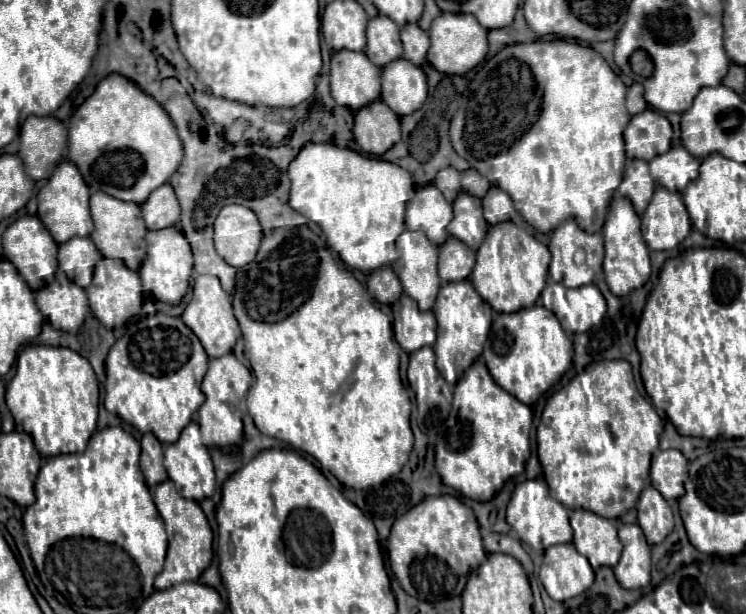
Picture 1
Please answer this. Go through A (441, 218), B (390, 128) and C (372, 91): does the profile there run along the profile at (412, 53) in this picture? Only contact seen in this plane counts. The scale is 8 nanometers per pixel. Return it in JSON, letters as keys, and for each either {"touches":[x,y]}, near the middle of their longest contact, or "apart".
{"A":"apart","B":"apart","C":"apart"}

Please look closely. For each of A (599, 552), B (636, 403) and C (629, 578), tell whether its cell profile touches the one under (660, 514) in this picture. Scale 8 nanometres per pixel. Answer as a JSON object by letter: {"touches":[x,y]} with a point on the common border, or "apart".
{"A":"apart","B":{"touches":[639,495]},"C":{"touches":[643,533]}}

